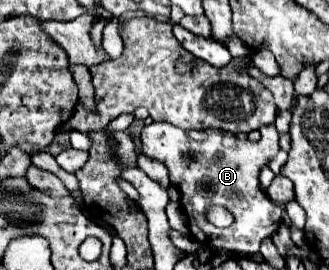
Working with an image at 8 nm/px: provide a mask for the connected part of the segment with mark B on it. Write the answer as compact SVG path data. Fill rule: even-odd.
M152 122L142 130L142 154L160 160L170 170L170 182L180 190L180 204L188 214L190 234L196 242L214 250L230 252L260 252L260 242L270 238L280 222L282 210L274 206L260 188L258 174L266 166L268 158L278 154L276 126L262 128L262 140L238 140L232 136L234 146L226 146L226 131L216 129L190 130L185 132L166 122ZM210 204L226 206L234 214L234 224L228 228L214 228L208 224L204 210Z

